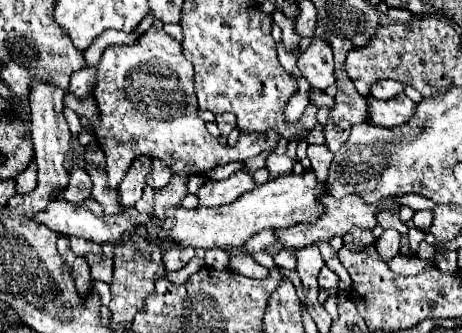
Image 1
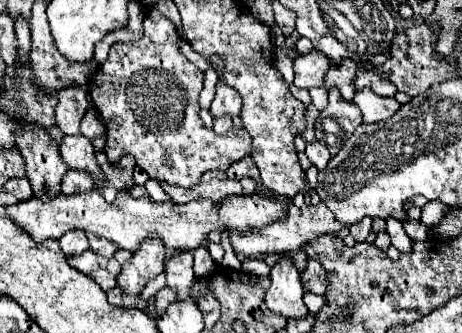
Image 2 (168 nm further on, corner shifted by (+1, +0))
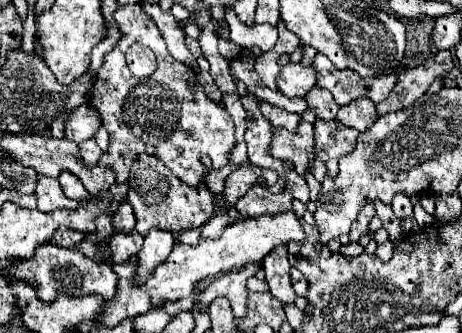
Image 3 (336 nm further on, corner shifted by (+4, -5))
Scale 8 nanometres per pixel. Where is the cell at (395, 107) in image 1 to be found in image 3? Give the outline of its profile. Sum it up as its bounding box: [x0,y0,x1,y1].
[336,98,378,132]

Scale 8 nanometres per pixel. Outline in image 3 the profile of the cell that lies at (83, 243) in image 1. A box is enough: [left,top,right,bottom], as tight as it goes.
[108,232,142,264]

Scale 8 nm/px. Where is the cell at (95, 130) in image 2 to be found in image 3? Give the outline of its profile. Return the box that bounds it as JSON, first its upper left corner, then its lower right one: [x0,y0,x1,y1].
[80,138,102,166]

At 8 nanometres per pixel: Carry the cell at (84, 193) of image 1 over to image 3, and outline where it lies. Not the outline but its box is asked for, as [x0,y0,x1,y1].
[58,172,90,200]

